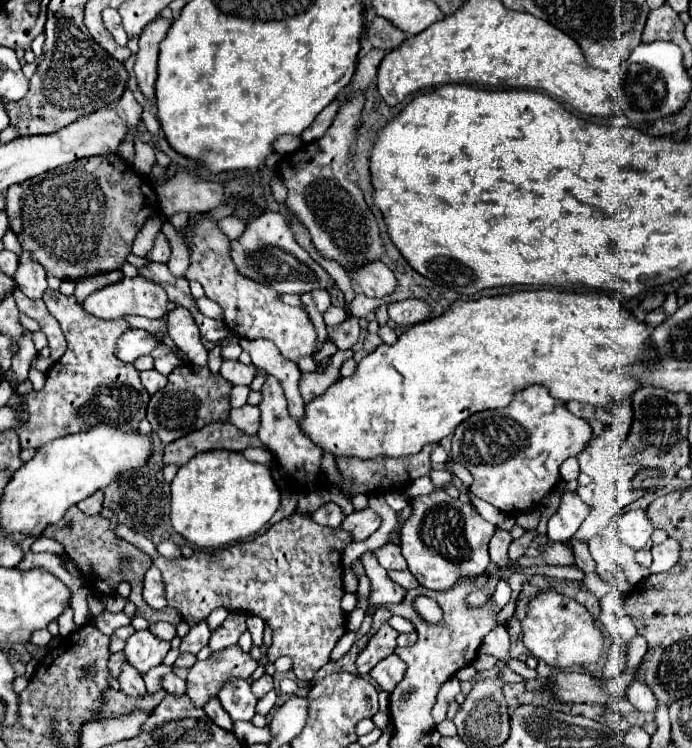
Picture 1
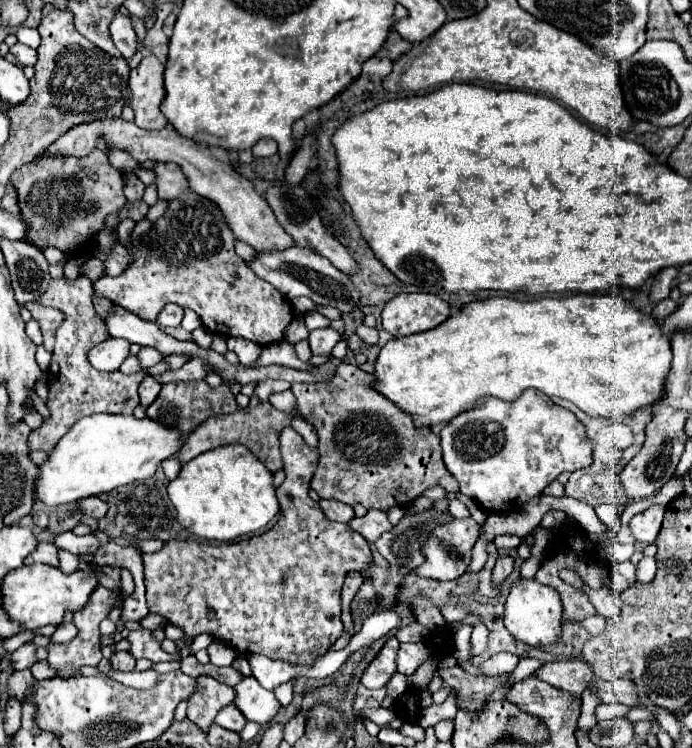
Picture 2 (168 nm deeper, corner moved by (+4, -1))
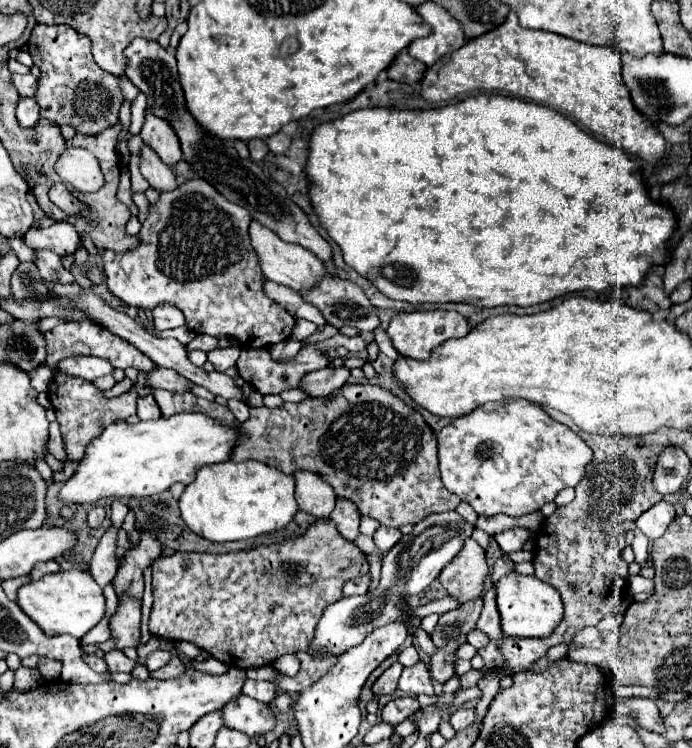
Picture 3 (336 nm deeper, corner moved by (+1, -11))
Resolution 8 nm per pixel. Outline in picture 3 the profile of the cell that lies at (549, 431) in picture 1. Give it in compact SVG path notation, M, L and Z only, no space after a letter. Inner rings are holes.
M529 400L491 402L475 408L475 412L453 420L437 434L437 450L443 486L463 502L471 504L481 516L531 514L543 504L555 500L559 490L577 486L585 478L587 464L593 460L593 450L571 428L555 422L541 410L541 406Z

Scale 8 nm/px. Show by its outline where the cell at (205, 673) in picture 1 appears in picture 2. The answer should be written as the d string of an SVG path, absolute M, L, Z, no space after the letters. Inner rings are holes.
M210 676L198 678L200 686L196 686L196 694L188 700L188 718L200 726L200 730L208 732L214 716L232 702L234 690Z

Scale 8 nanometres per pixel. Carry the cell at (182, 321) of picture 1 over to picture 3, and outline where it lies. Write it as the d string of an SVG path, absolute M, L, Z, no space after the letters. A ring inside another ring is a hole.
M157 306L153 310L153 324L159 332L163 330L169 330L169 328L177 328L177 326L183 326L185 324L185 316L179 308L175 306Z

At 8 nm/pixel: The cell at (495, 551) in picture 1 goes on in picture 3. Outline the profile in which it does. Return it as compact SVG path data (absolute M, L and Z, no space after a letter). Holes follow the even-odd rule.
M513 528L513 530L505 530L505 532L497 534L495 540L497 540L497 544L501 546L503 554L511 554L511 552L519 552L519 550L523 550L523 544L527 542L529 536L531 536L529 530Z

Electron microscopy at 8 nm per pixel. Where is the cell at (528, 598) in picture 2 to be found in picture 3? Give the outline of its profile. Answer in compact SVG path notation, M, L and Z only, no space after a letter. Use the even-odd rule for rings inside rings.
M509 572L497 584L497 608L501 614L501 626L505 636L519 638L547 638L563 620L563 604L561 596L555 588L541 582L535 576L521 576L517 572Z

